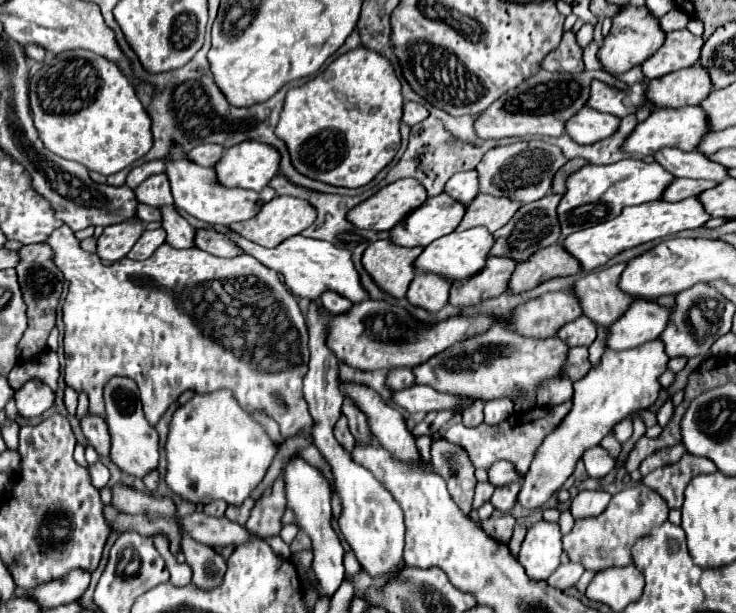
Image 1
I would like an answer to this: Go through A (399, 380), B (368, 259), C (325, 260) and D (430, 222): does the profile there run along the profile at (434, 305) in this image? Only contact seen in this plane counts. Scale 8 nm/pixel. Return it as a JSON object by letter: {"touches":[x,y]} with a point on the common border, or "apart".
{"A":"apart","B":{"touches":[409,284]},"C":"apart","D":"apart"}

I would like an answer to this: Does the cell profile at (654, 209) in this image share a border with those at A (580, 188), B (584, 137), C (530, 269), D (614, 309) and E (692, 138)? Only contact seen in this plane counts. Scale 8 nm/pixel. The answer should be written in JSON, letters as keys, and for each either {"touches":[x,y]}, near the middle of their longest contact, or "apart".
{"A":{"touches":[612,217]},"B":"apart","C":{"touches":[572,256]},"D":{"touches":[591,270]},"E":"apart"}

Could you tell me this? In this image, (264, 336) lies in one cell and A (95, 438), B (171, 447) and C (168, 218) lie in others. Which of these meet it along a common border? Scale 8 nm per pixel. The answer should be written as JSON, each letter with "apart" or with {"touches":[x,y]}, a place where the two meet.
{"A":{"touches":[96,414]},"B":{"touches":[233,397]},"C":{"touches":[178,248]}}

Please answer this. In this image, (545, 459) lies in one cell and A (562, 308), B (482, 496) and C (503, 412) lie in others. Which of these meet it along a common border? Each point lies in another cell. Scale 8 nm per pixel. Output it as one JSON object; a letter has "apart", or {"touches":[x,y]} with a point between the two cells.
{"A":"apart","B":"apart","C":"apart"}

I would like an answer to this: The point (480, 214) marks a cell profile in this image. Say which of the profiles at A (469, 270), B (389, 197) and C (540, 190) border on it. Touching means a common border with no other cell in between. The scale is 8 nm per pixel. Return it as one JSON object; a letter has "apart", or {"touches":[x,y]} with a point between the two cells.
{"A":{"touches":[474,227]},"B":"apart","C":{"touches":[501,197]}}

